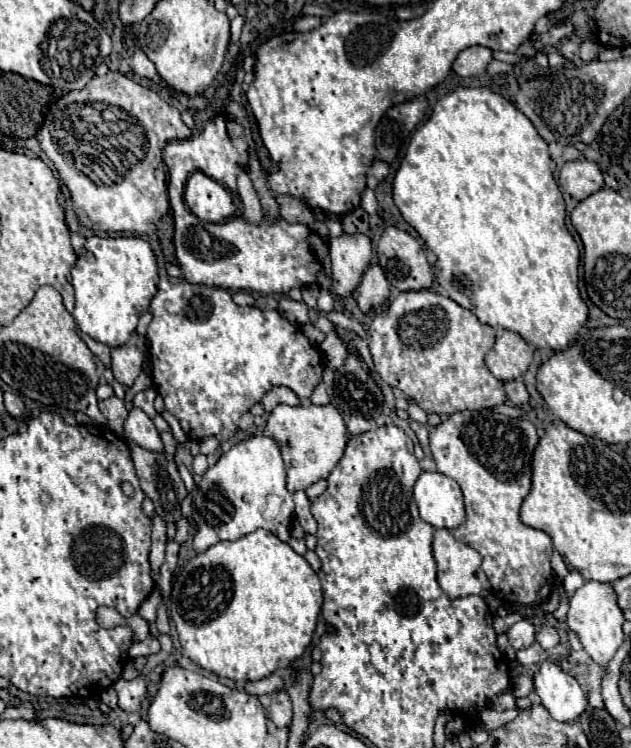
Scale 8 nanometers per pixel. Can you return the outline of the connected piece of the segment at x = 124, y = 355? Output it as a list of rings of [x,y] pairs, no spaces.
[[[125,344],[111,350],[111,368],[115,374],[115,380],[123,384],[127,390],[137,380],[139,372],[143,370],[145,354],[135,344]]]

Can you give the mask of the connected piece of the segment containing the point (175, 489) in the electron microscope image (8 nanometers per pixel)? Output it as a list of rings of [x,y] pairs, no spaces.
[[[127,440],[127,444],[135,462],[141,490],[153,500],[155,512],[165,522],[177,522],[181,518],[181,502],[187,492],[175,462],[167,460],[165,452],[145,450],[131,440]]]

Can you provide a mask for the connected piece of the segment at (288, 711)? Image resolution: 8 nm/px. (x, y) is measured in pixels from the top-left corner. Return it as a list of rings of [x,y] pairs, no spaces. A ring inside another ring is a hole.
[[[285,690],[273,694],[271,706],[269,706],[269,720],[277,728],[289,728],[291,726],[291,722],[293,722],[293,704],[291,704],[291,698]]]

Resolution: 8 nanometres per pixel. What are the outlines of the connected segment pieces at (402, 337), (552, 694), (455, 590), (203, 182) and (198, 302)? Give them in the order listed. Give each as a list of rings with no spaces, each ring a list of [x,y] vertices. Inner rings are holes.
[[[431,290],[399,292],[389,308],[377,314],[369,326],[369,350],[373,356],[375,372],[389,386],[399,388],[409,398],[415,398],[423,410],[435,412],[439,416],[451,416],[463,410],[493,408],[507,400],[503,384],[495,380],[483,362],[483,356],[493,348],[493,344],[495,330],[491,326],[481,324],[473,312],[461,308],[451,298]]]
[[[559,660],[539,662],[539,670],[535,672],[533,682],[541,704],[555,720],[577,720],[587,706],[587,698],[579,682],[561,668]]]
[[[445,528],[435,530],[433,534],[433,556],[437,562],[437,582],[441,586],[441,590],[447,594],[447,598],[455,600],[455,598],[463,598],[463,596],[489,596],[491,594],[491,584],[485,576],[485,572],[481,572],[481,556],[477,550],[473,550],[471,546],[459,542],[453,538],[453,534]]]
[[[195,172],[187,180],[185,204],[197,218],[215,224],[225,222],[237,210],[233,194],[225,186],[221,186],[219,182],[211,180],[201,172]]]
[[[163,272],[159,290],[151,300],[151,314],[153,322],[147,328],[151,376],[157,392],[163,396],[165,410],[179,420],[187,438],[221,438],[223,430],[235,432],[239,428],[241,414],[261,402],[273,386],[287,386],[301,400],[309,400],[313,390],[321,384],[325,366],[319,348],[277,310],[261,312],[255,306],[241,308],[223,288],[189,284],[183,278],[171,278]]]

